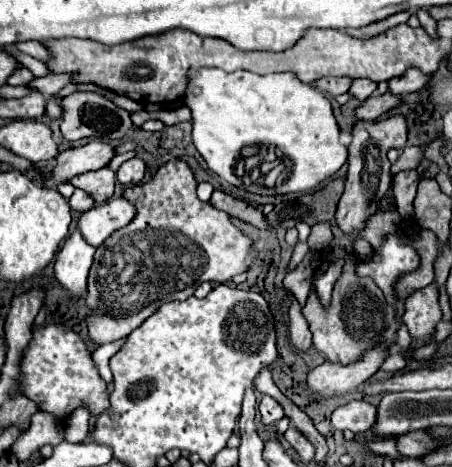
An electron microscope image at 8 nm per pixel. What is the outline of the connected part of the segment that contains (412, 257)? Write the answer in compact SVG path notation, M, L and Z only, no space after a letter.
M390 235L384 239L380 253L374 253L368 261L362 261L356 269L360 277L372 277L376 285L384 291L388 303L396 303L394 297L394 283L396 279L418 267L418 255L410 245L402 243L400 235Z

